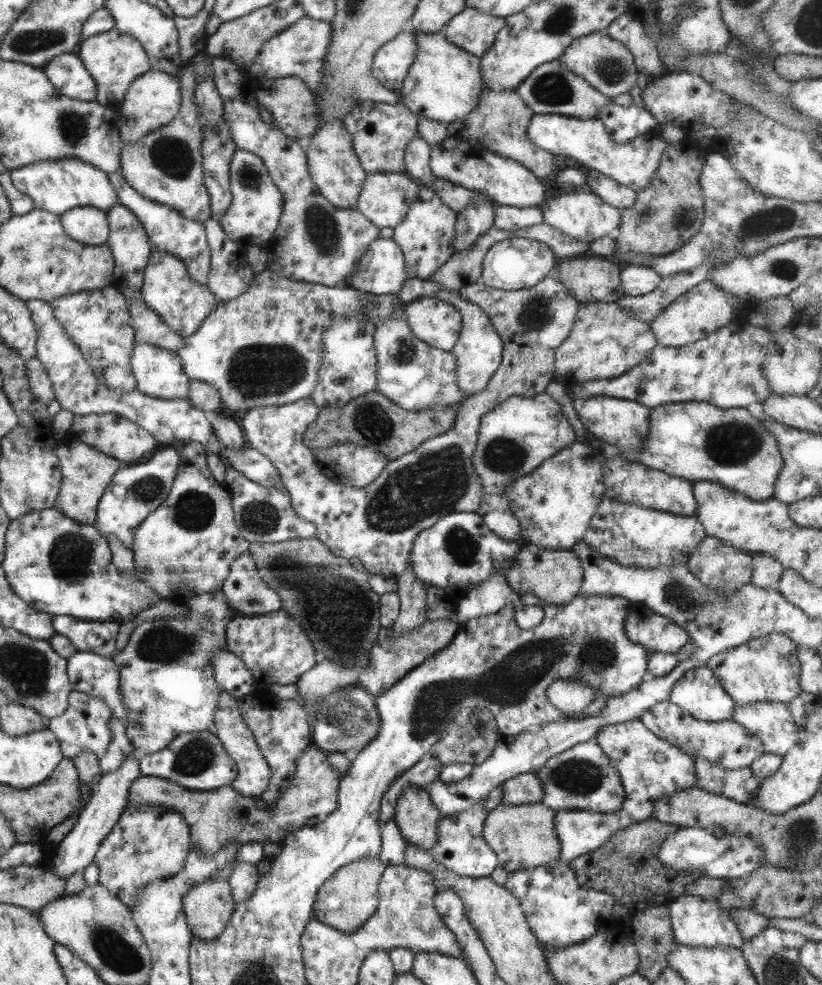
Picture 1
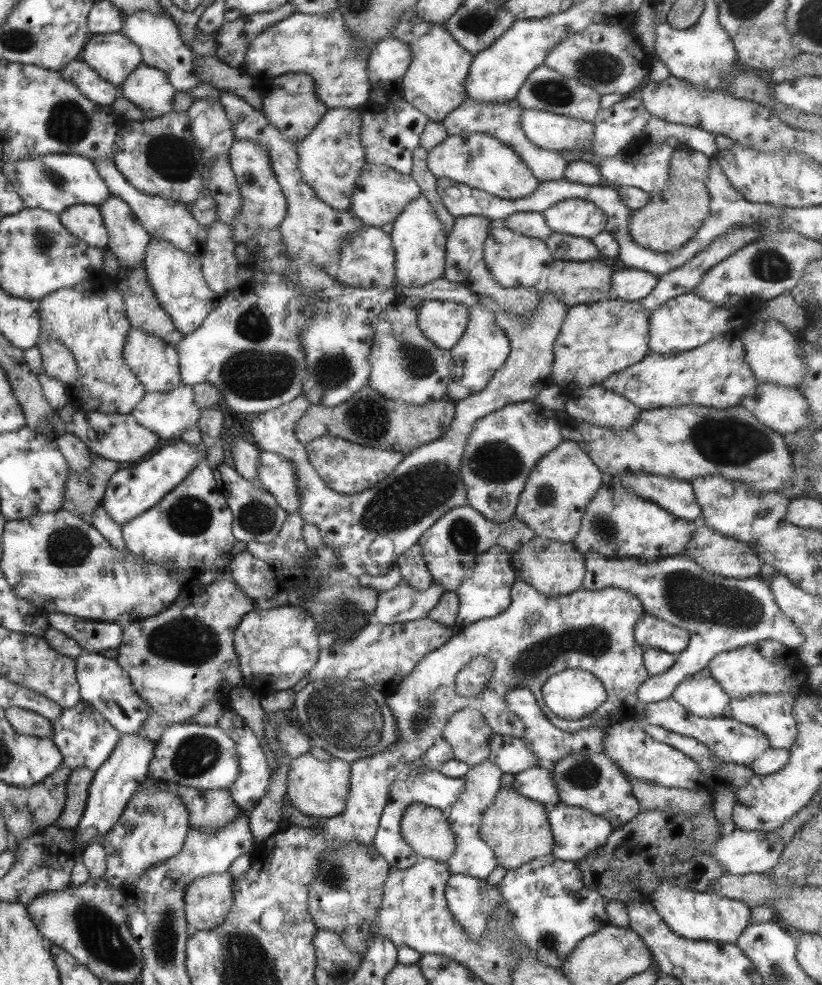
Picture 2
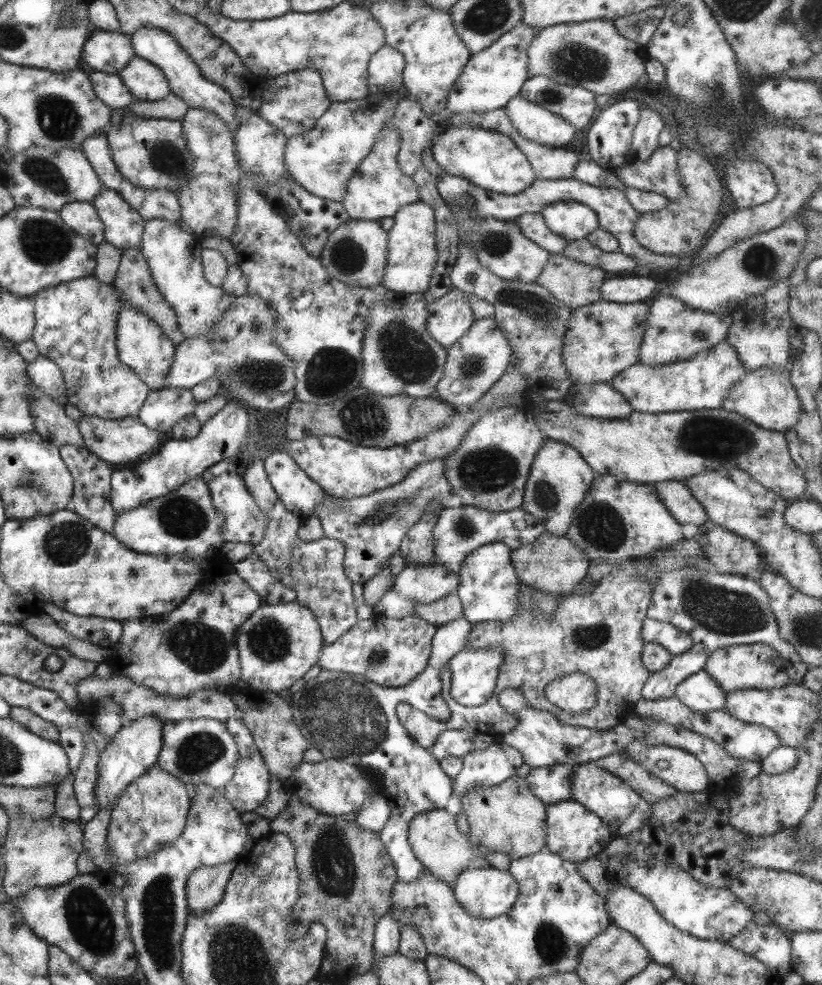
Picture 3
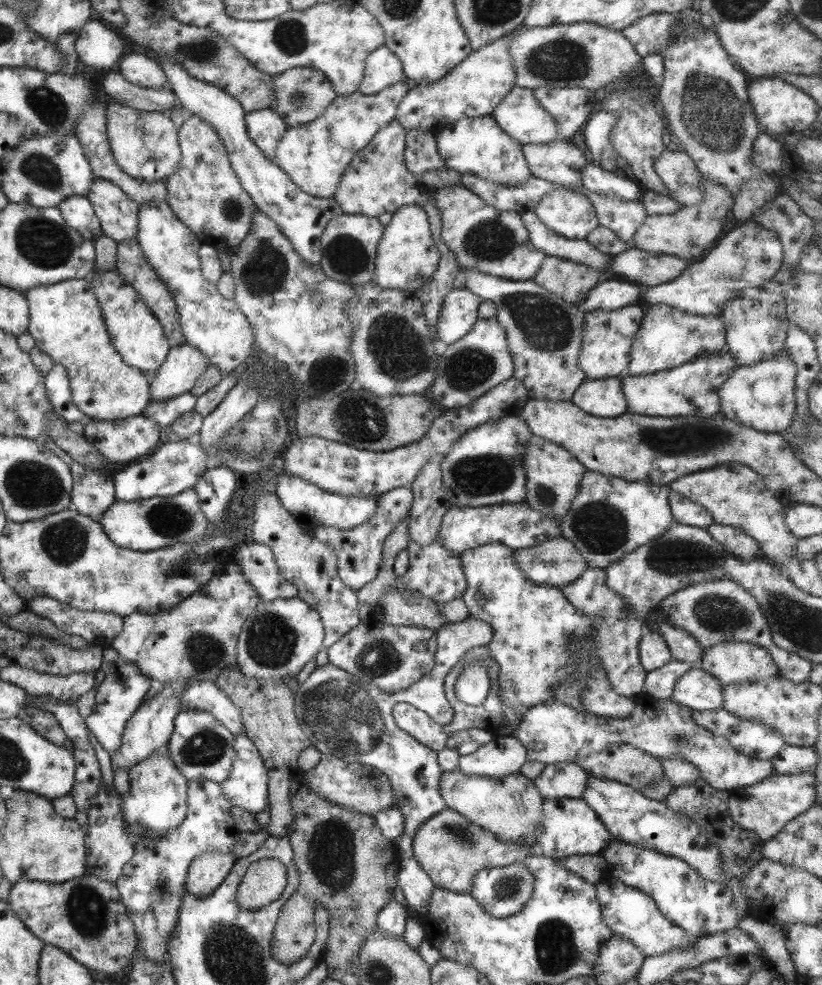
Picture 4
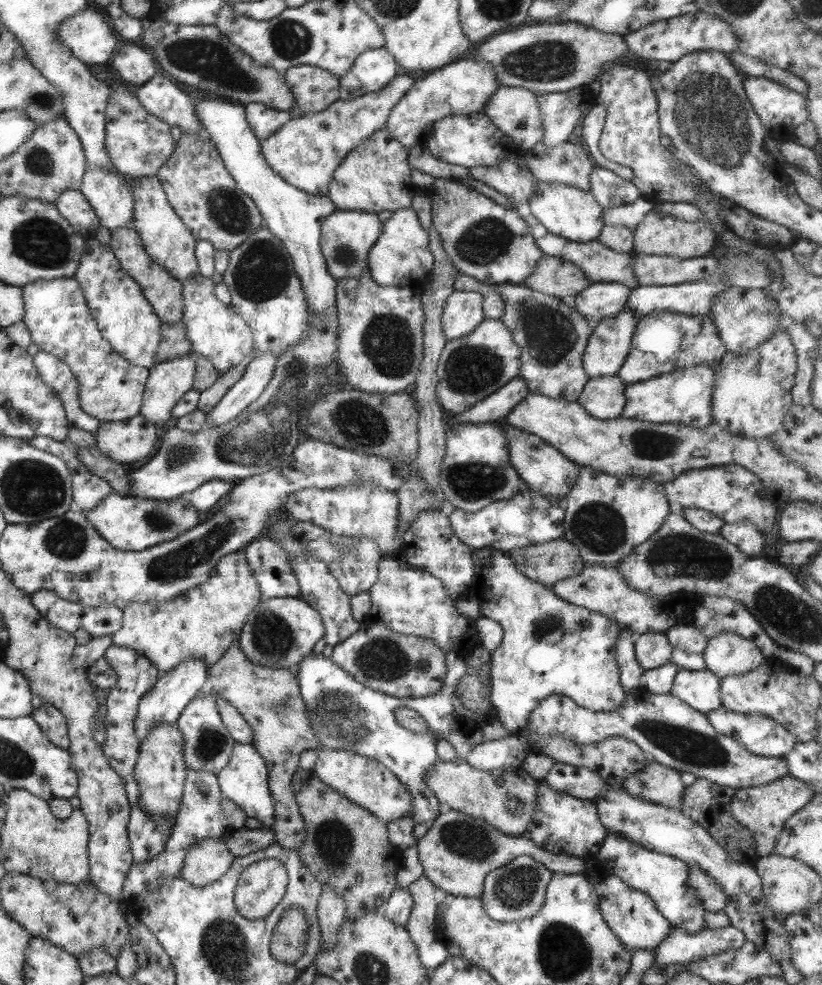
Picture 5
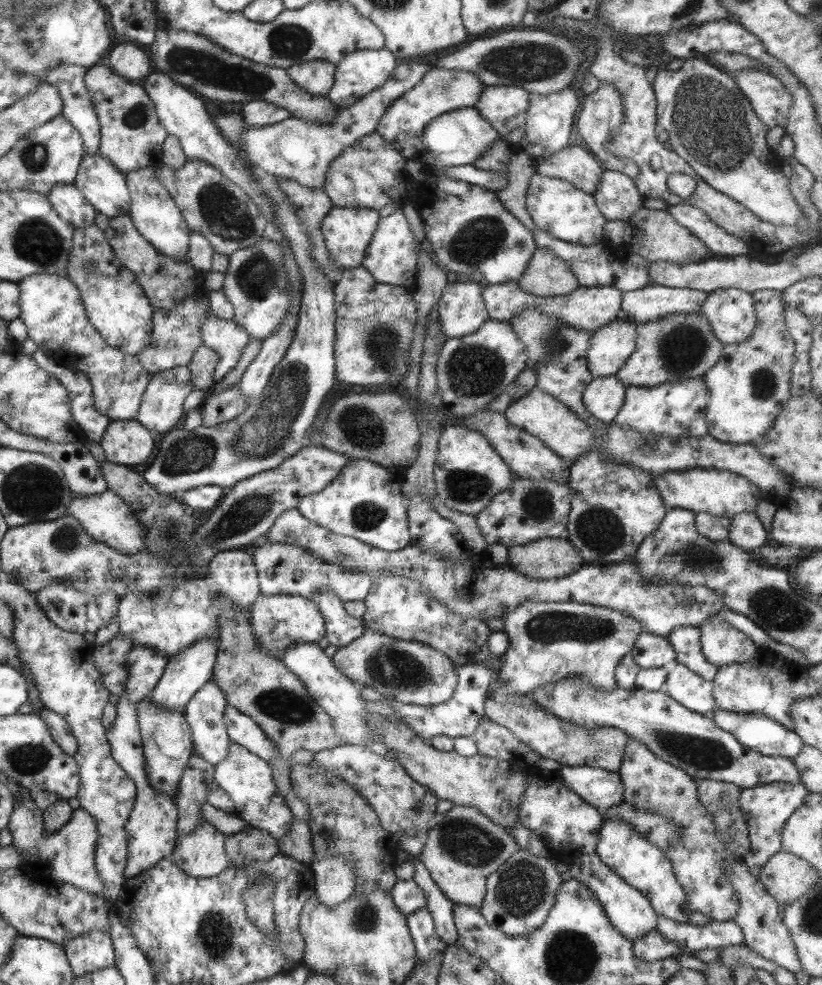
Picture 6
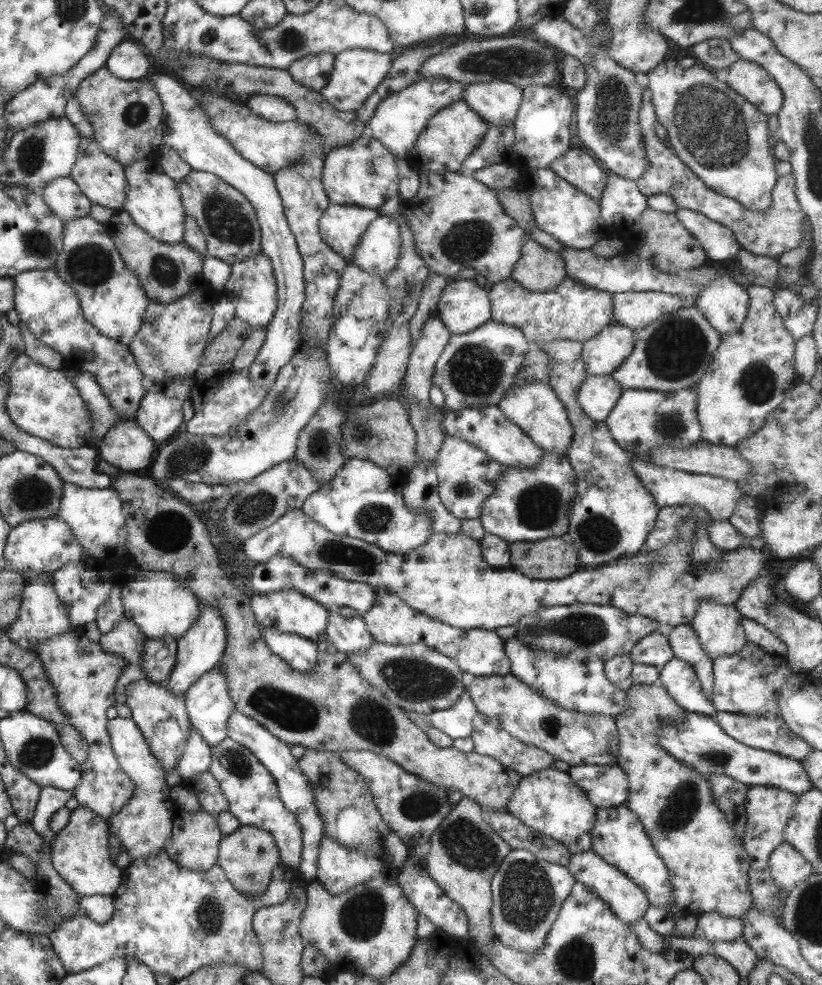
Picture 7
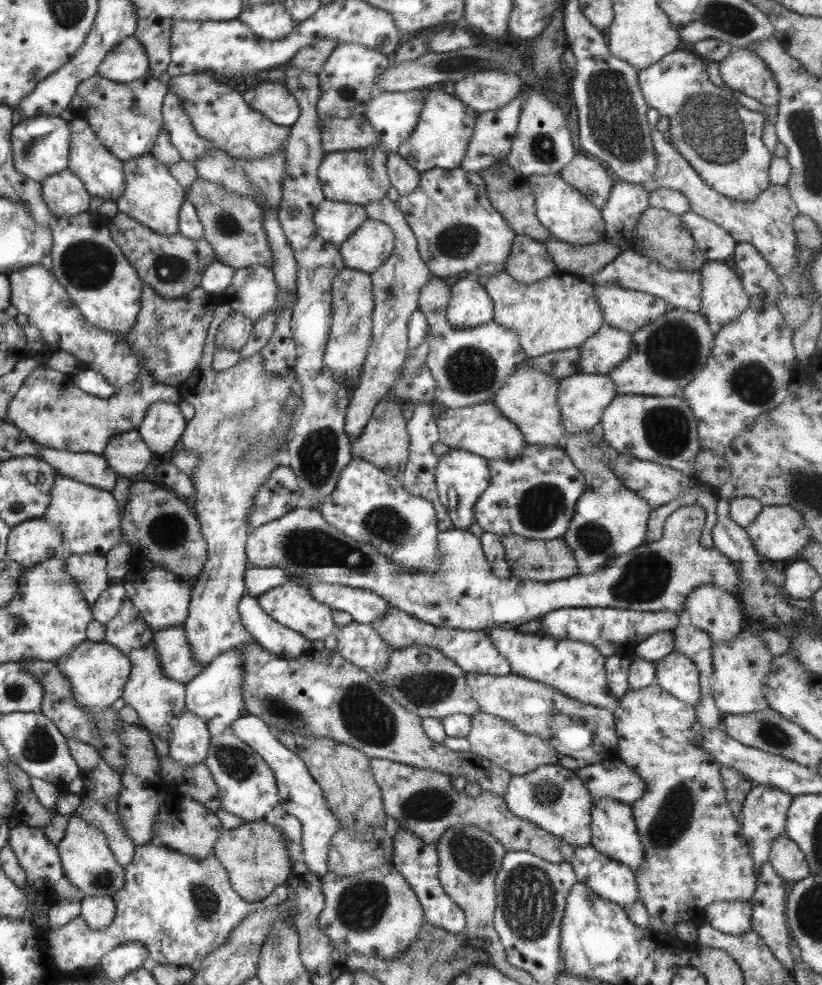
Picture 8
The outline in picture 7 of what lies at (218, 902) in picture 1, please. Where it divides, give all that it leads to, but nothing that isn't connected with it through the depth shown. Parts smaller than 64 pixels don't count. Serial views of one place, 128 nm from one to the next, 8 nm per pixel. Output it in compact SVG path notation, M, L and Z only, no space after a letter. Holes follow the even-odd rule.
M181 807L175 810L176 822L172 825L172 834L163 851L169 859L189 870L205 871L213 867L217 864L218 845L222 838L215 816L203 810L188 812Z

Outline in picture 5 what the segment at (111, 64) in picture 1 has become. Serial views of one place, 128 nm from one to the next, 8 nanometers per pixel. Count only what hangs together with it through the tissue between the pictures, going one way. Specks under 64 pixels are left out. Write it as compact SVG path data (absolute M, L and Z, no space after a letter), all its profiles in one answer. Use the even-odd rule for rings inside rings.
M89 3L55 27L55 38L88 66L110 60L117 44L105 16Z

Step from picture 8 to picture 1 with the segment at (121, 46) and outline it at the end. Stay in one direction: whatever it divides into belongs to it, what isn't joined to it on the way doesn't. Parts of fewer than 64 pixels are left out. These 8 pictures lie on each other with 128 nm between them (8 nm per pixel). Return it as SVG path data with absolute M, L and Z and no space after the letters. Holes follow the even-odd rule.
M149 69L133 80L127 87L117 116L118 119L115 121L122 145L125 145L127 141L141 139L149 131L159 129L159 127L169 123L177 115L179 107L181 107L180 94L178 78L154 69Z

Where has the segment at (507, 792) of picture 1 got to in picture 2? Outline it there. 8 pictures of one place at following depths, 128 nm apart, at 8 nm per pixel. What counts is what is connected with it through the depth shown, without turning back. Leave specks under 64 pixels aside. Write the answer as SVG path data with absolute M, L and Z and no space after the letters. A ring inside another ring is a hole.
M551 766L529 767L515 775L513 781L511 788L514 792L540 803L546 810L553 809L559 803Z

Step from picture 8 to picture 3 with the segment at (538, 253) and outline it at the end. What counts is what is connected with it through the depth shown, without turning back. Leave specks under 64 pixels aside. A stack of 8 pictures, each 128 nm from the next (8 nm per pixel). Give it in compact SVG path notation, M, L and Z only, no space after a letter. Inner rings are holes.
M561 254L549 255L535 284L571 310L600 300L599 287L607 273Z

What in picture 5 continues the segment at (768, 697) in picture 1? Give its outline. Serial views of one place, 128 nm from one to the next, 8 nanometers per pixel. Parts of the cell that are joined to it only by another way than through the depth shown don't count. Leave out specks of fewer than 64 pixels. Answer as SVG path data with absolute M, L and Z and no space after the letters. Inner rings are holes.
M730 632L709 637L702 657L705 668L717 678L743 674L765 663L762 652L750 640Z

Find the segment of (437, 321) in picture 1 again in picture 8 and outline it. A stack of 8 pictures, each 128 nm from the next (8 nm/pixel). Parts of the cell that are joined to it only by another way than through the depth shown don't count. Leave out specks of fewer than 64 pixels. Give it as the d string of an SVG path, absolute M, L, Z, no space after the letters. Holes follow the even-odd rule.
M461 275L449 290L450 300L444 312L452 328L473 328L492 321L493 304L481 279Z

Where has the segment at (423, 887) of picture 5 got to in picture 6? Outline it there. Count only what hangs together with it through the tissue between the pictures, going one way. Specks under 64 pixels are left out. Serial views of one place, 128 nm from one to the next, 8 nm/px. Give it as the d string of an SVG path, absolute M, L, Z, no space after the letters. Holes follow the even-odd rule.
M418 909L413 915L408 915L405 921L409 927L417 960L442 956L446 944L437 938L433 920L426 909Z

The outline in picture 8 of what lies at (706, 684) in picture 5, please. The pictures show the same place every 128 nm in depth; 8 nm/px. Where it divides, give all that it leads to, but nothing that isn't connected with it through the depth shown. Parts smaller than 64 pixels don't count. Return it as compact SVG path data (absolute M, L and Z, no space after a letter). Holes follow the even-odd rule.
M673 651L655 662L655 684L677 700L695 706L700 699L701 688L695 665L685 655Z

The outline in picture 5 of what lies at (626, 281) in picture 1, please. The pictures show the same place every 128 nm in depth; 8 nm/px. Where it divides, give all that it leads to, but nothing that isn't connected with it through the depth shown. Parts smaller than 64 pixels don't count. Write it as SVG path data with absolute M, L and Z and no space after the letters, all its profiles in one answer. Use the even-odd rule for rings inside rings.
M590 283L570 302L577 315L594 325L625 310L630 290L619 283Z

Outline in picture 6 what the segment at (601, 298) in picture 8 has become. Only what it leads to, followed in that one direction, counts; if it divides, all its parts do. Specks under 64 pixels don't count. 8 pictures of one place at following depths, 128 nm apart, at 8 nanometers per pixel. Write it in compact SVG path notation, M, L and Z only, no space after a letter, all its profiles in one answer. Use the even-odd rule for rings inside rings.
M653 282L622 294L620 318L633 325L654 322L665 315L699 313L707 293L689 288L671 288Z

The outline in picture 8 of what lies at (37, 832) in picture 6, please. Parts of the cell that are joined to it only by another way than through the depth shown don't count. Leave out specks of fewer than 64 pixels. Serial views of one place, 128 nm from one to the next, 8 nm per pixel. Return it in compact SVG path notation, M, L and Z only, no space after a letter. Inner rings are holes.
M69 816L63 839L56 845L63 875L82 896L112 896L123 888L124 867L121 867L108 848L105 836L95 826L80 817Z

